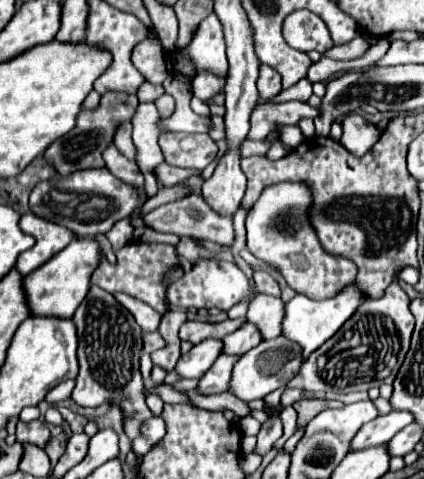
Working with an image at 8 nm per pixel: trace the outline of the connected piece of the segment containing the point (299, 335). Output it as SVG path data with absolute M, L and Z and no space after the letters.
M350 286L342 290L336 298L328 300L312 300L304 294L296 294L290 302L284 304L284 320L282 320L282 336L290 342L296 342L302 348L302 360L308 360L308 356L320 348L328 338L332 338L340 326L356 312L356 308L362 304L362 292L358 286Z

